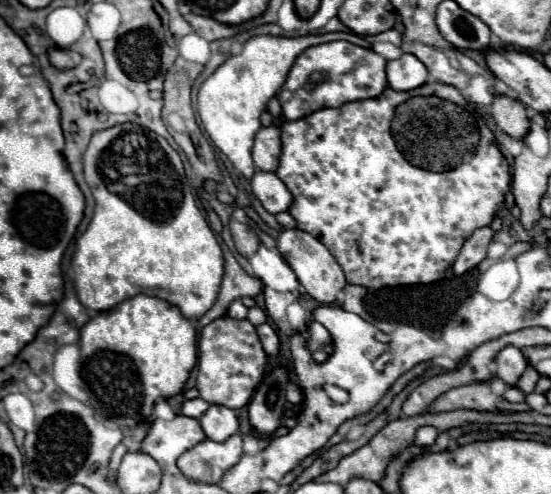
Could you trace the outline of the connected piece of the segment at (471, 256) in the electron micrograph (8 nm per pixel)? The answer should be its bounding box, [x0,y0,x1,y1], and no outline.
[452,226,494,276]

